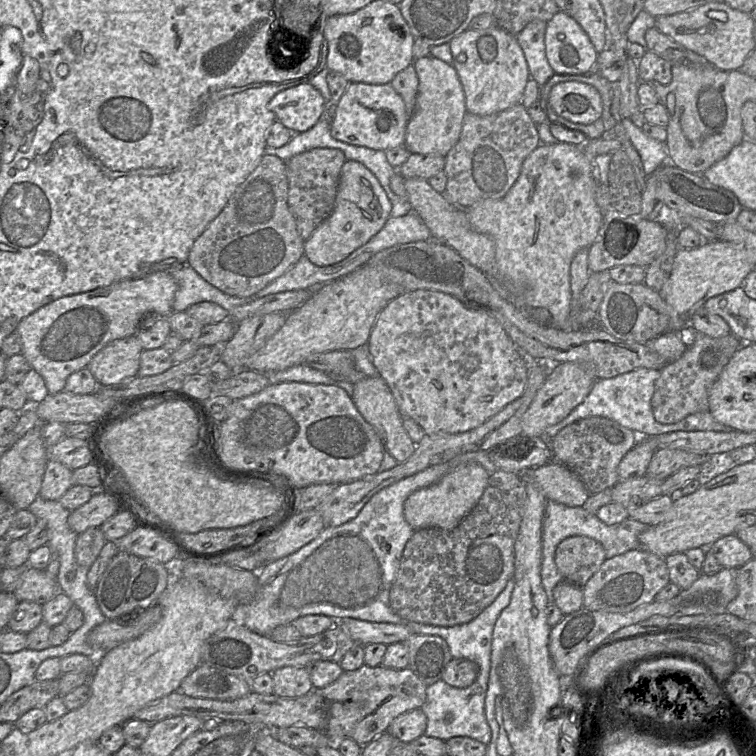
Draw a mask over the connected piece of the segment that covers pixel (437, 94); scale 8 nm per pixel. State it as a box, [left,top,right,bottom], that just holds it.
[404,55,467,157]

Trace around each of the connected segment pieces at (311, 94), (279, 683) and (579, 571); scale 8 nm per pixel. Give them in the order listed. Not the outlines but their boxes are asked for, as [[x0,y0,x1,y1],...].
[[268,83,324,133],[272,666,314,698],[554,536,606,587]]

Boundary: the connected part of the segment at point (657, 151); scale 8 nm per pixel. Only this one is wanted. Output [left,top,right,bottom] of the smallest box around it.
[621,118,669,176]

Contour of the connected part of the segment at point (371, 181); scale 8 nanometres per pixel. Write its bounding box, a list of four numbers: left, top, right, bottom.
[304,160,391,266]

